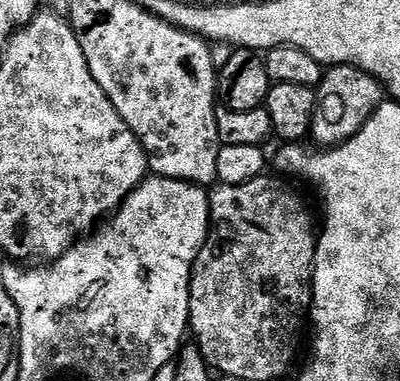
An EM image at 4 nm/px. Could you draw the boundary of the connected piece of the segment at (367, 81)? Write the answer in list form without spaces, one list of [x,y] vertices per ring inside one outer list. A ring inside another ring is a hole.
[[[334,65],[324,70],[321,84],[316,86],[317,106],[313,120],[312,140],[318,146],[341,145],[361,130],[363,123],[381,106],[383,86],[369,73],[353,65]]]

